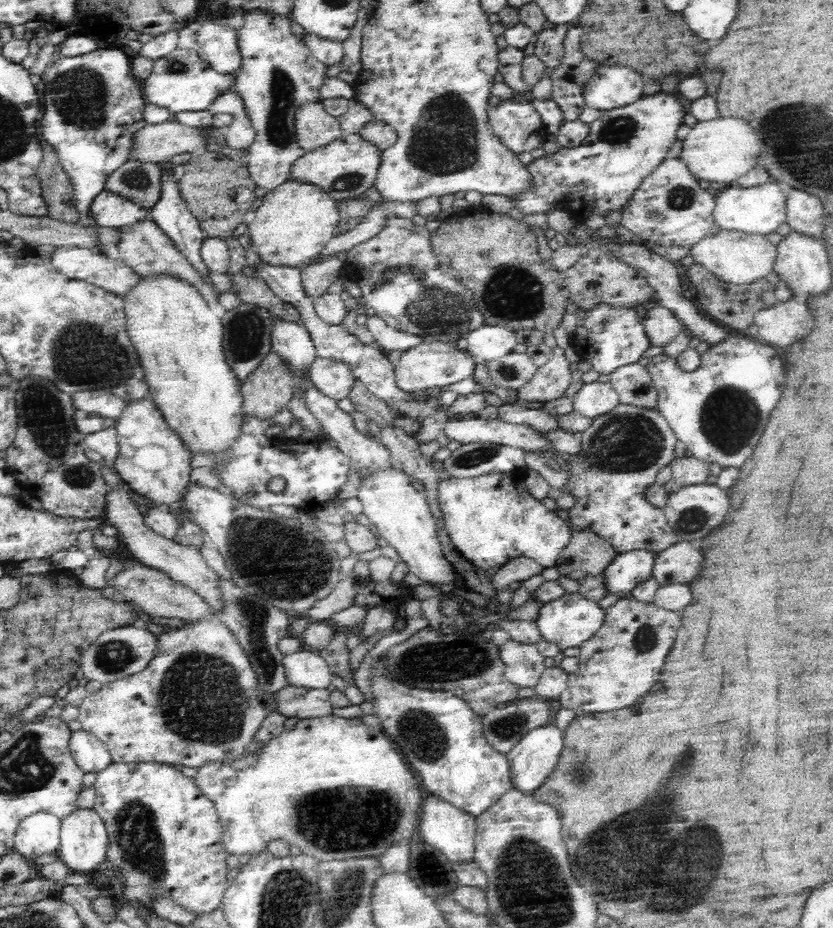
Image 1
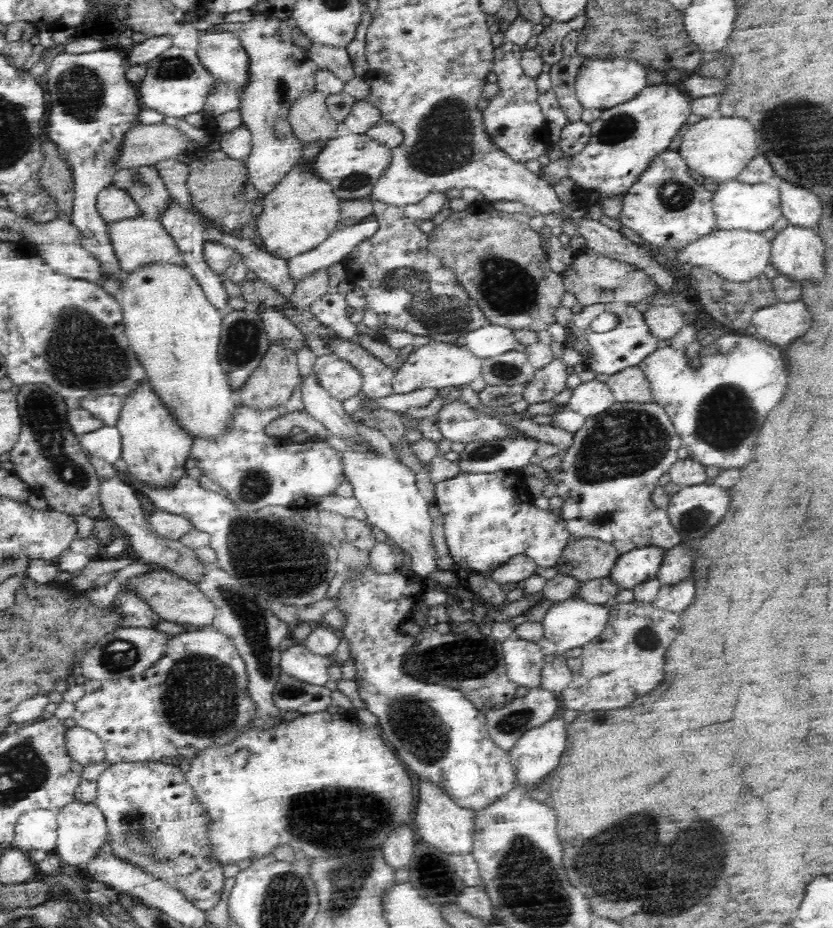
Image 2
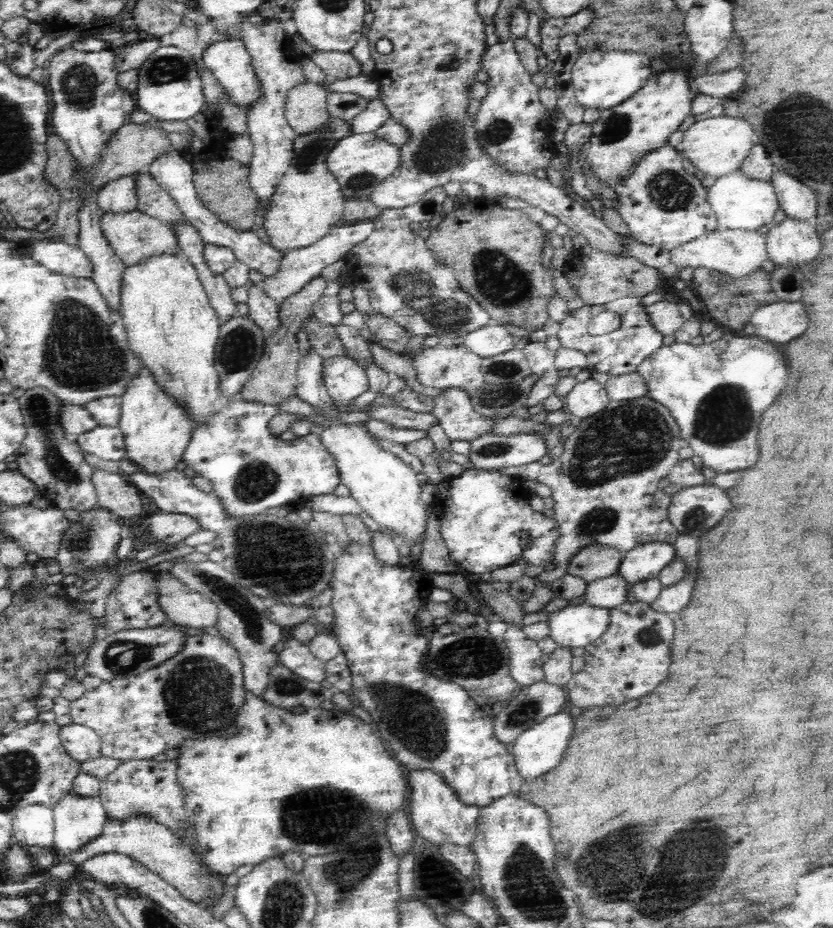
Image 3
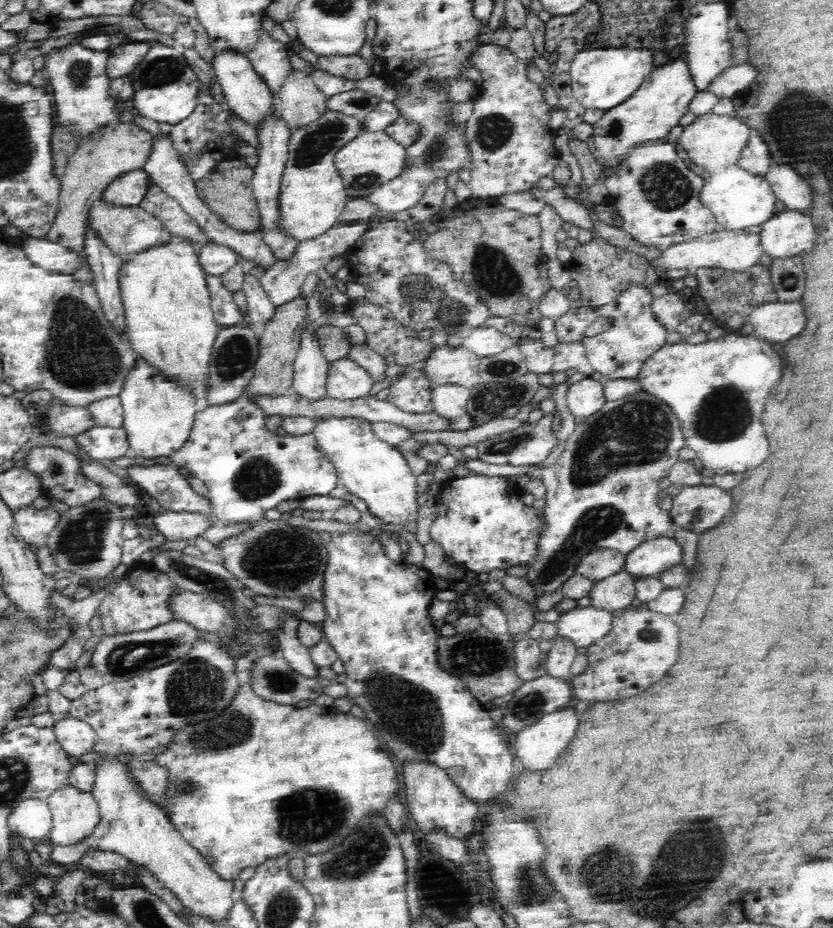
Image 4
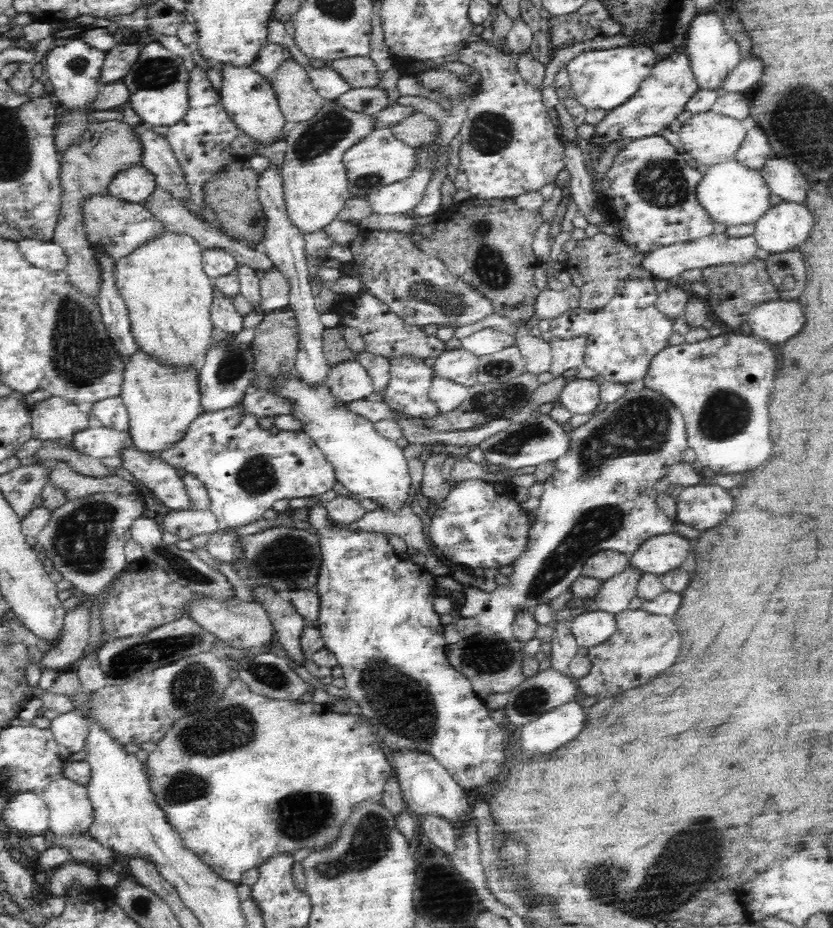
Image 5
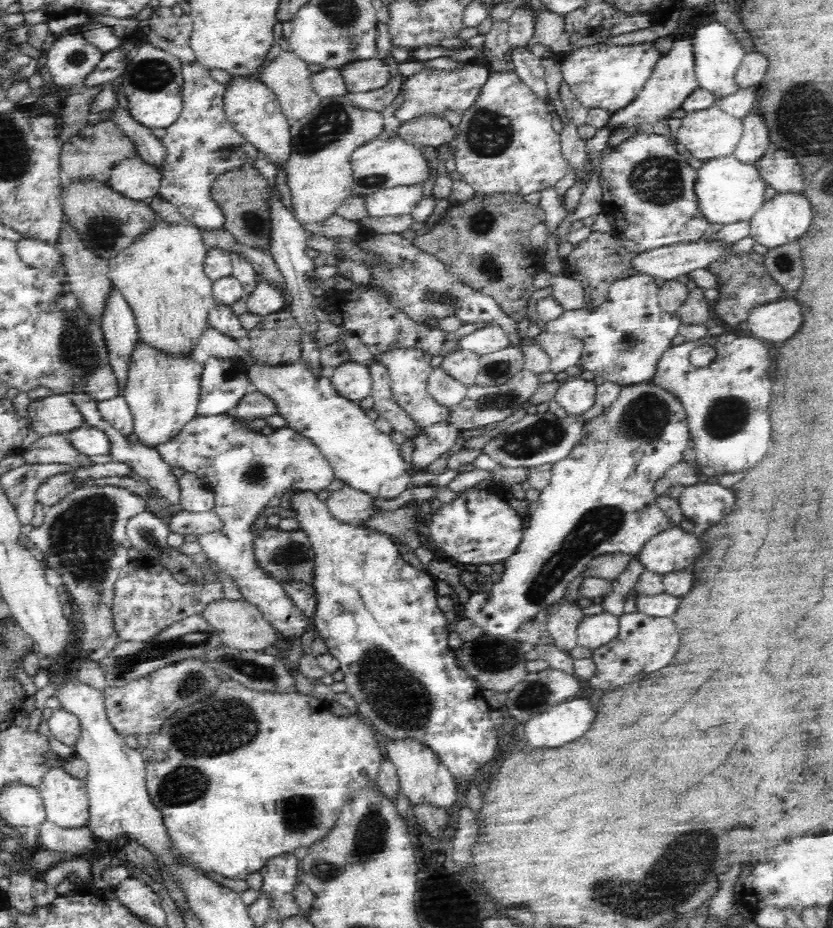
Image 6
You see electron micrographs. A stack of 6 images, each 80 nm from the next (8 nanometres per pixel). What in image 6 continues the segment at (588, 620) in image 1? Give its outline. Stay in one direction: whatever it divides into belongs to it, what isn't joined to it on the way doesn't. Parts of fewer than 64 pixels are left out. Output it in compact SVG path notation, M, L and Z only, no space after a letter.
M603 610L599 614L584 617L580 622L577 644L593 651L618 638L618 632L620 632L619 617Z

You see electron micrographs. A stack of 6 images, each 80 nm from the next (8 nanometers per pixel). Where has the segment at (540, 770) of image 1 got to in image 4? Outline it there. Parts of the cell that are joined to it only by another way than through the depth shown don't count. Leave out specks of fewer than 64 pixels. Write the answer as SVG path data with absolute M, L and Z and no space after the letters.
M572 705L544 714L534 724L521 728L518 734L513 736L515 756L524 768L530 770L536 770L536 766L548 766L548 762L554 762L564 746L576 736L576 730L580 728L580 718L580 712Z

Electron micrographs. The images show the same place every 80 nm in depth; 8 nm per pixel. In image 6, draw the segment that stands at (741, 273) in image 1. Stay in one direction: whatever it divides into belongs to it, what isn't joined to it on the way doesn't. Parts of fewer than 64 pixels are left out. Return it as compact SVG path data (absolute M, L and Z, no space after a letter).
M748 235L730 245L720 239L712 239L709 241L699 239L698 241L691 243L678 243L672 246L661 246L660 248L635 253L631 258L631 269L640 274L647 274L654 278L672 280L678 278L678 276L682 276L682 274L688 275L688 272L692 272L692 270L706 267L720 257L726 256L727 253L748 254L748 252L753 250L752 247L754 243L755 240Z

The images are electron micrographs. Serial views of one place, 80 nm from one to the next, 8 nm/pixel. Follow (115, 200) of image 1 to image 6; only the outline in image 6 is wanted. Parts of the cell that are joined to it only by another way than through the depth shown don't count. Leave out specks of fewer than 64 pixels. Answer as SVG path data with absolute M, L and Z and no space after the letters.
M138 154L116 162L109 178L109 184L116 192L146 202L159 194L161 181L161 170Z

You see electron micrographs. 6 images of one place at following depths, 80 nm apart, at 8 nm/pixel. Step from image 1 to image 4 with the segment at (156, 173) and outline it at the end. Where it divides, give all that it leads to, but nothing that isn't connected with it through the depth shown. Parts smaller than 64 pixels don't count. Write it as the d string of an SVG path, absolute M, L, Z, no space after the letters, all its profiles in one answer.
M150 184L139 205L164 224L172 236L190 239L196 244L198 251L206 244L214 243L214 239L198 225L196 219L186 213L180 203L158 185Z

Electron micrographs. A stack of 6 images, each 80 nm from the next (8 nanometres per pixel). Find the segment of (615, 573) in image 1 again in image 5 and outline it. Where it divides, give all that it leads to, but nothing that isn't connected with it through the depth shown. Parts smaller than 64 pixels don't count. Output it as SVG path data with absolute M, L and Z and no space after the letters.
M673 532L649 538L631 555L630 564L643 573L663 575L680 568L692 552L690 540Z

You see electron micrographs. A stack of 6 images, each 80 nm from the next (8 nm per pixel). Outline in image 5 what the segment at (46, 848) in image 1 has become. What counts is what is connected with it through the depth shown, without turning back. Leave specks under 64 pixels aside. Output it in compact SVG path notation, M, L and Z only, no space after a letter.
M16 791L9 795L1 817L10 830L21 835L42 835L49 828L49 810L41 793Z

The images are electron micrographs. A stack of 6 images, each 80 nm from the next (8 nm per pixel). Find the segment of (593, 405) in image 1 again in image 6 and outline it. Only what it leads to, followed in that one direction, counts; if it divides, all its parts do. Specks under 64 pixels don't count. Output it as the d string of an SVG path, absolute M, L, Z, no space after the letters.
M571 378L560 383L554 401L558 402L568 414L582 415L596 402L596 390L594 381Z

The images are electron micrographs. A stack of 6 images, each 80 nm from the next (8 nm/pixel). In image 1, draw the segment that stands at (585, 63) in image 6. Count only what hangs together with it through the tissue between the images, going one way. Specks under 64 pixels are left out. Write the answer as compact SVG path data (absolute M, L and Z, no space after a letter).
M598 64L582 83L585 106L607 111L627 105L642 96L644 77L630 65Z

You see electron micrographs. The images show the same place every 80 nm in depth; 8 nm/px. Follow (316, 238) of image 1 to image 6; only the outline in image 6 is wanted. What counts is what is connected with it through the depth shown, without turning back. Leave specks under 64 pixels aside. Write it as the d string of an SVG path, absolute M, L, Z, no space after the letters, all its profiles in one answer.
M346 92L343 95L321 98L318 106L311 113L296 120L292 119L289 123L292 154L286 164L286 173L294 216L300 224L304 221L324 222L335 213L336 207L345 198L352 195L354 185L352 153L366 146L368 142L374 141L374 138L378 138L384 132L384 115L382 111L364 110L364 107L354 105Z

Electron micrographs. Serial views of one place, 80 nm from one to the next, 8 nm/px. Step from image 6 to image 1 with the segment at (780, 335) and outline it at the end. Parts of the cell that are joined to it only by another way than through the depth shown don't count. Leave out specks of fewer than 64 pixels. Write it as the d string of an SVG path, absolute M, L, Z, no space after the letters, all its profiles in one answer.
M798 293L788 302L759 310L753 318L758 328L754 338L772 346L790 346L794 340L804 338L814 322L806 298L804 293Z

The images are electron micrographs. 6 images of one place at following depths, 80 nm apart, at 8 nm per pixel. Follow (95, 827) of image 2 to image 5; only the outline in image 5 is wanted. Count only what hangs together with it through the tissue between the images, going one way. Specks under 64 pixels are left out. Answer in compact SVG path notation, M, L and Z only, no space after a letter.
M58 773L44 787L43 799L49 810L49 830L60 834L88 831L93 808L87 785Z

